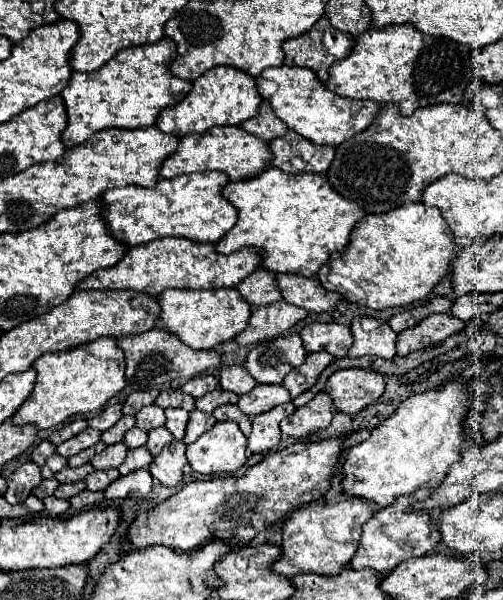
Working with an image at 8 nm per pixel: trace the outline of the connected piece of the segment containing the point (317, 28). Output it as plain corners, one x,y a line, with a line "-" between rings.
322,16
306,34
290,38
282,44
282,50
286,54
284,64
294,64
294,66
304,66
314,70
320,82
328,80
328,68
334,64
334,56
328,54
328,50
322,46
322,32
324,28
330,26
328,18

